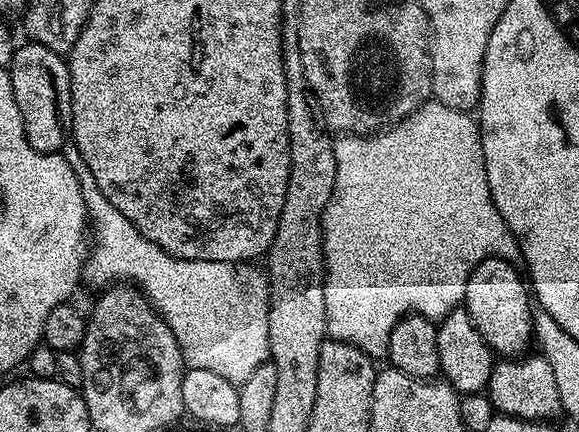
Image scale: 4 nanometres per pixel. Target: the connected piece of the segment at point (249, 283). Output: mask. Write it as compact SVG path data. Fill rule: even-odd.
M65 144L61 151L79 180L88 221L91 223L91 249L83 271L84 281L96 288L132 284L140 290L164 322L175 332L181 359L190 370L207 368L234 384L246 382L259 364L269 357L269 291L264 281L256 282L232 262L172 258L159 244L151 244L95 184L91 168L77 145Z

